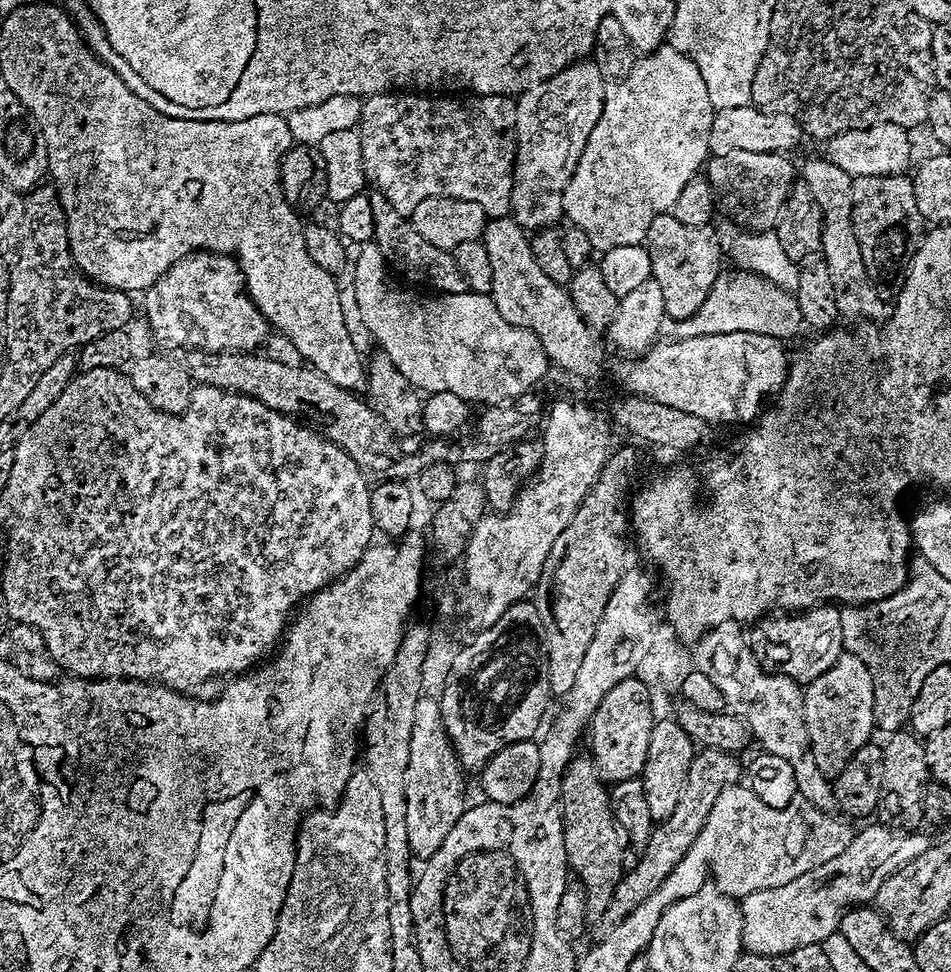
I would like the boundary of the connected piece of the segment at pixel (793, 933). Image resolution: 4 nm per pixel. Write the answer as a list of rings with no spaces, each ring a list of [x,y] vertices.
[[[883,822],[875,823],[866,825],[860,833],[857,831],[846,850],[830,858],[830,862],[806,870],[806,874],[794,878],[794,882],[786,882],[786,886],[752,893],[750,903],[754,918],[751,917],[750,937],[746,942],[751,953],[781,956],[807,944],[823,945],[831,935],[840,931],[840,923],[848,911],[860,905],[871,905],[886,878],[914,862],[918,854],[926,854],[930,840],[923,836],[923,831],[901,830]]]

